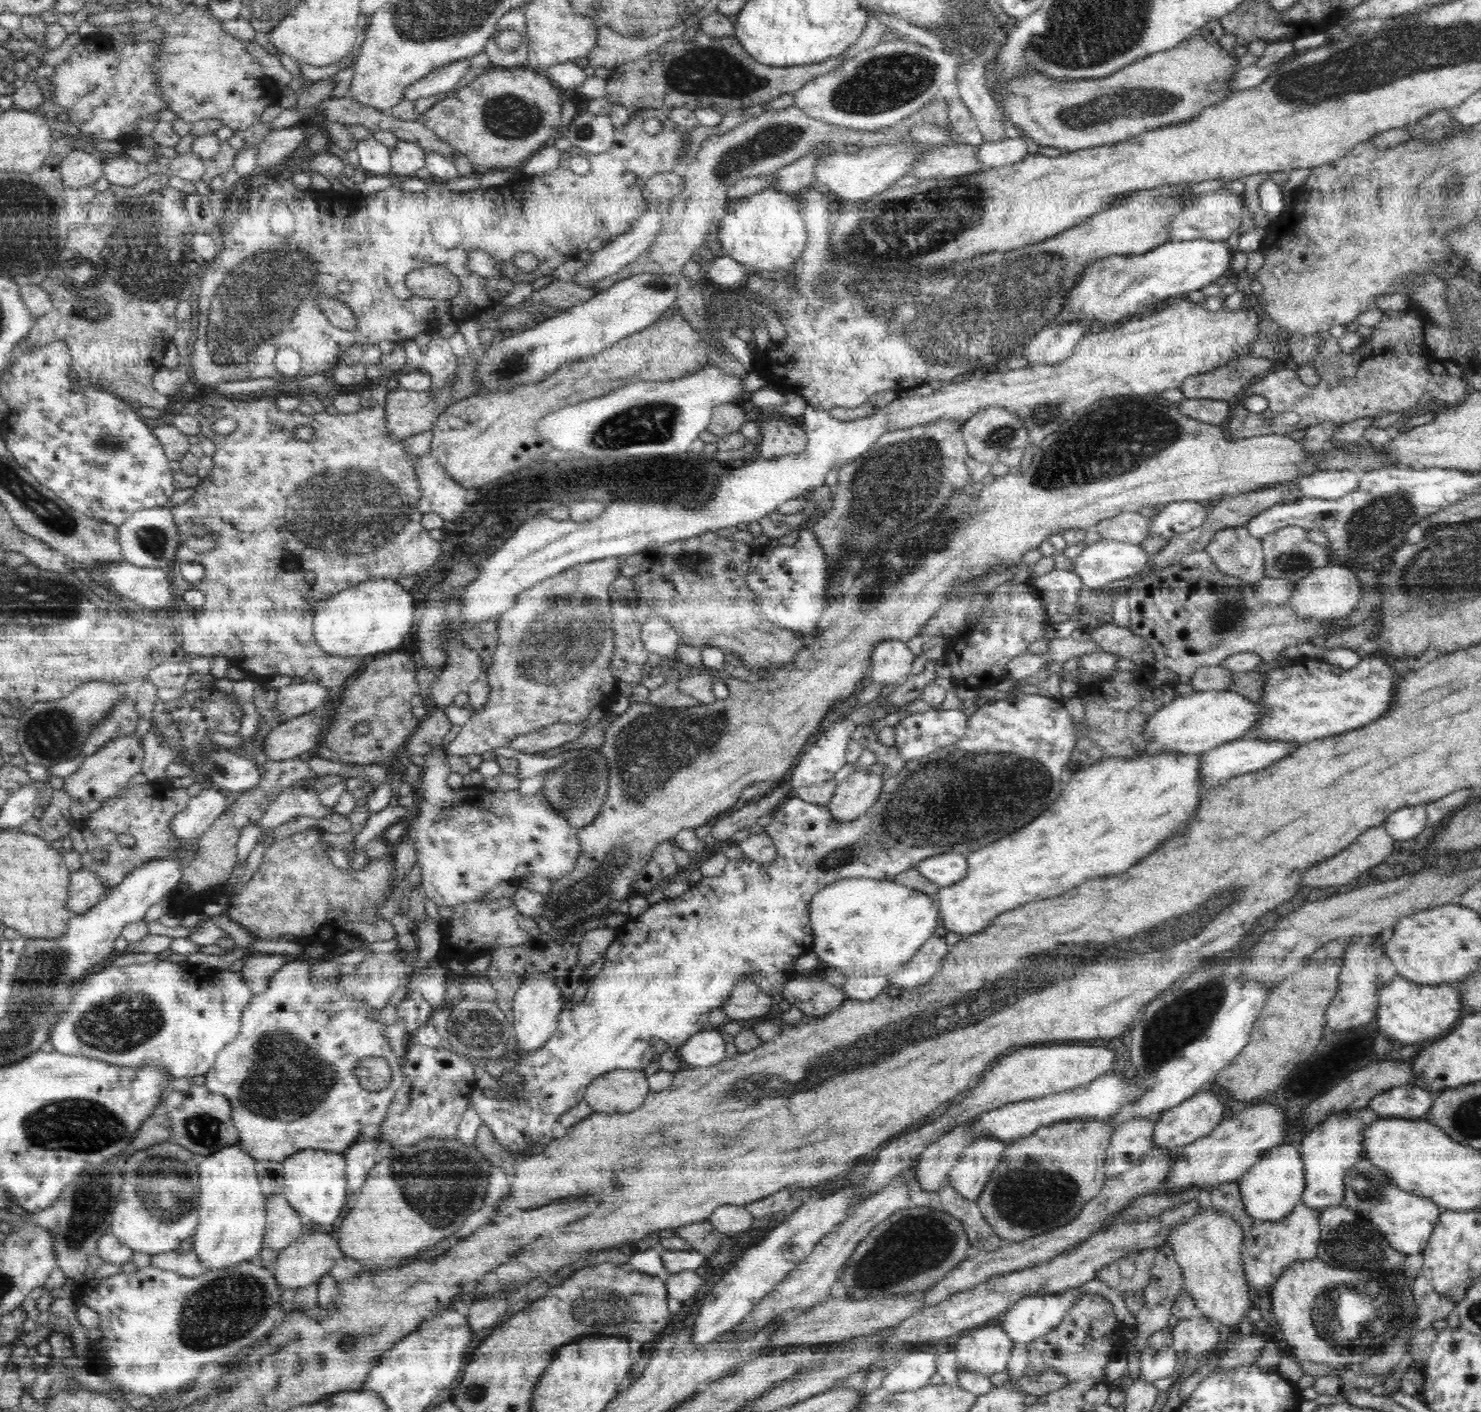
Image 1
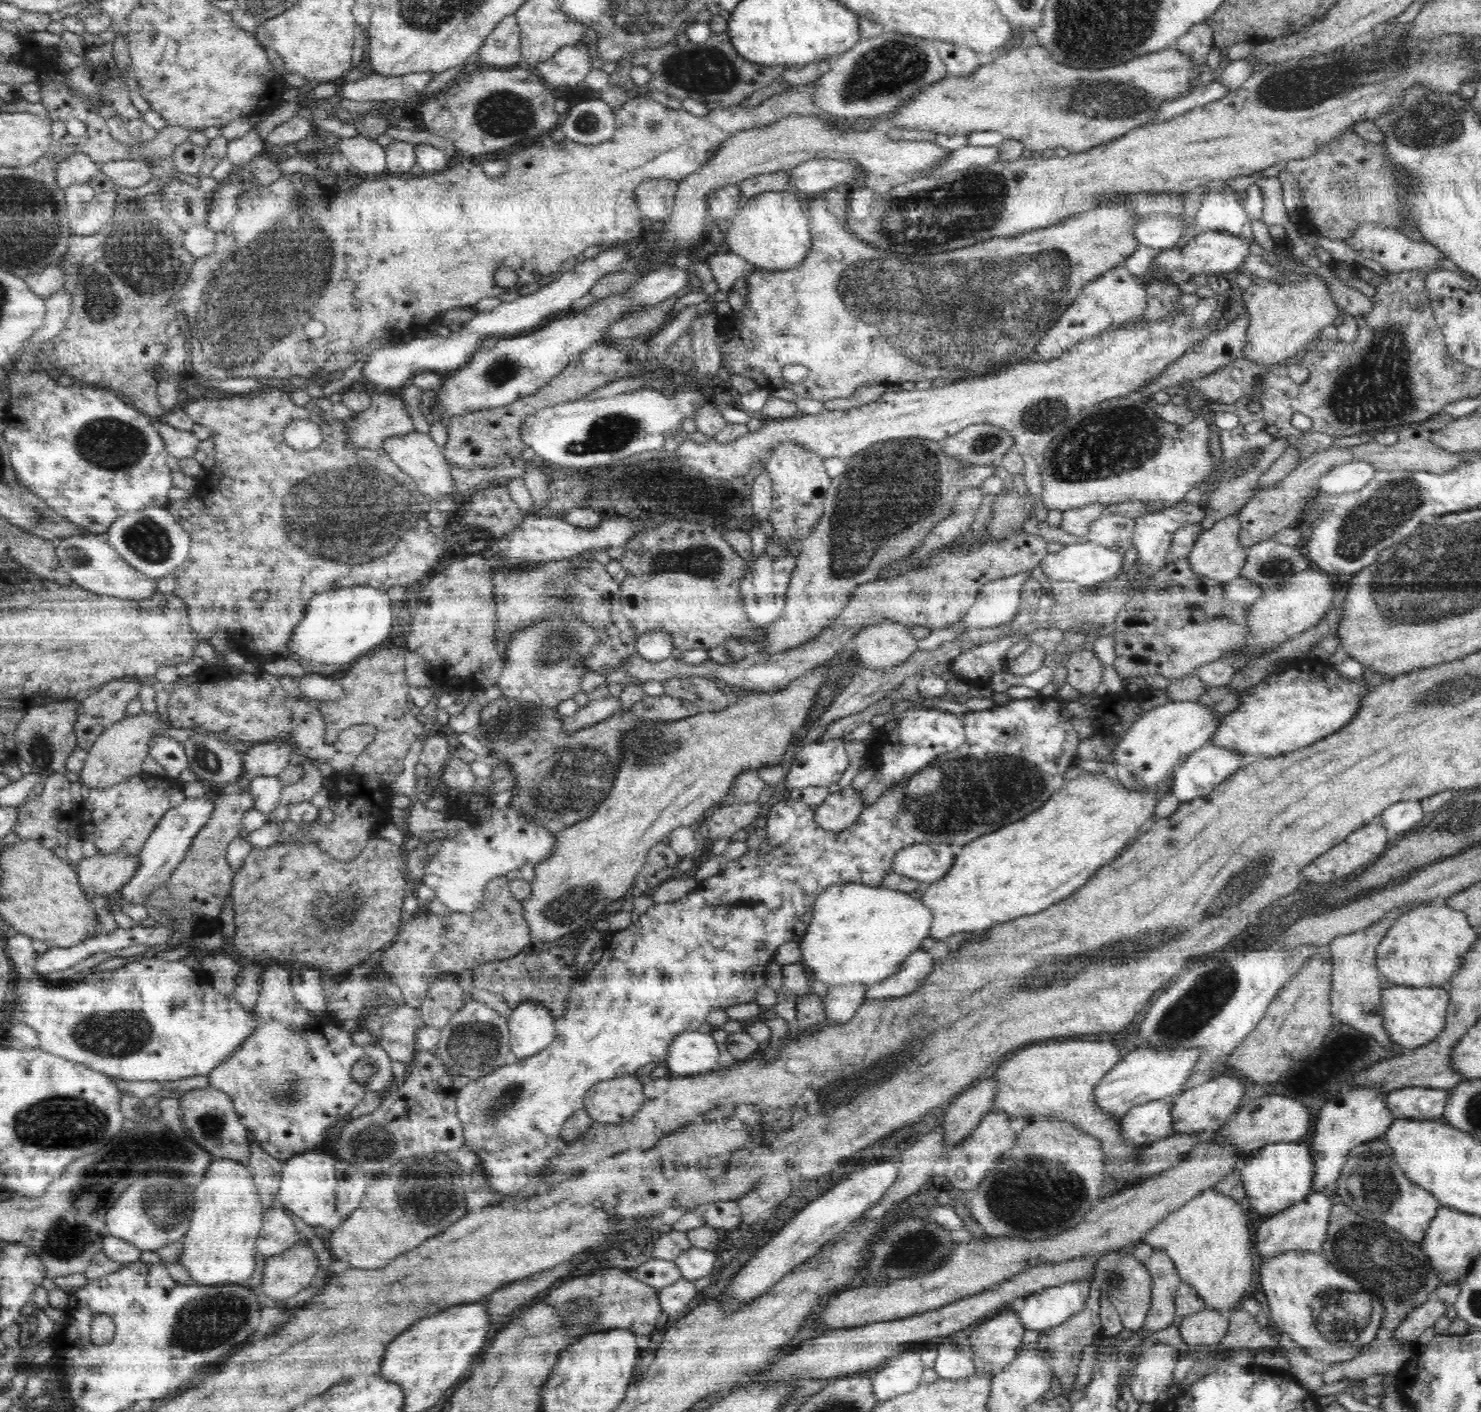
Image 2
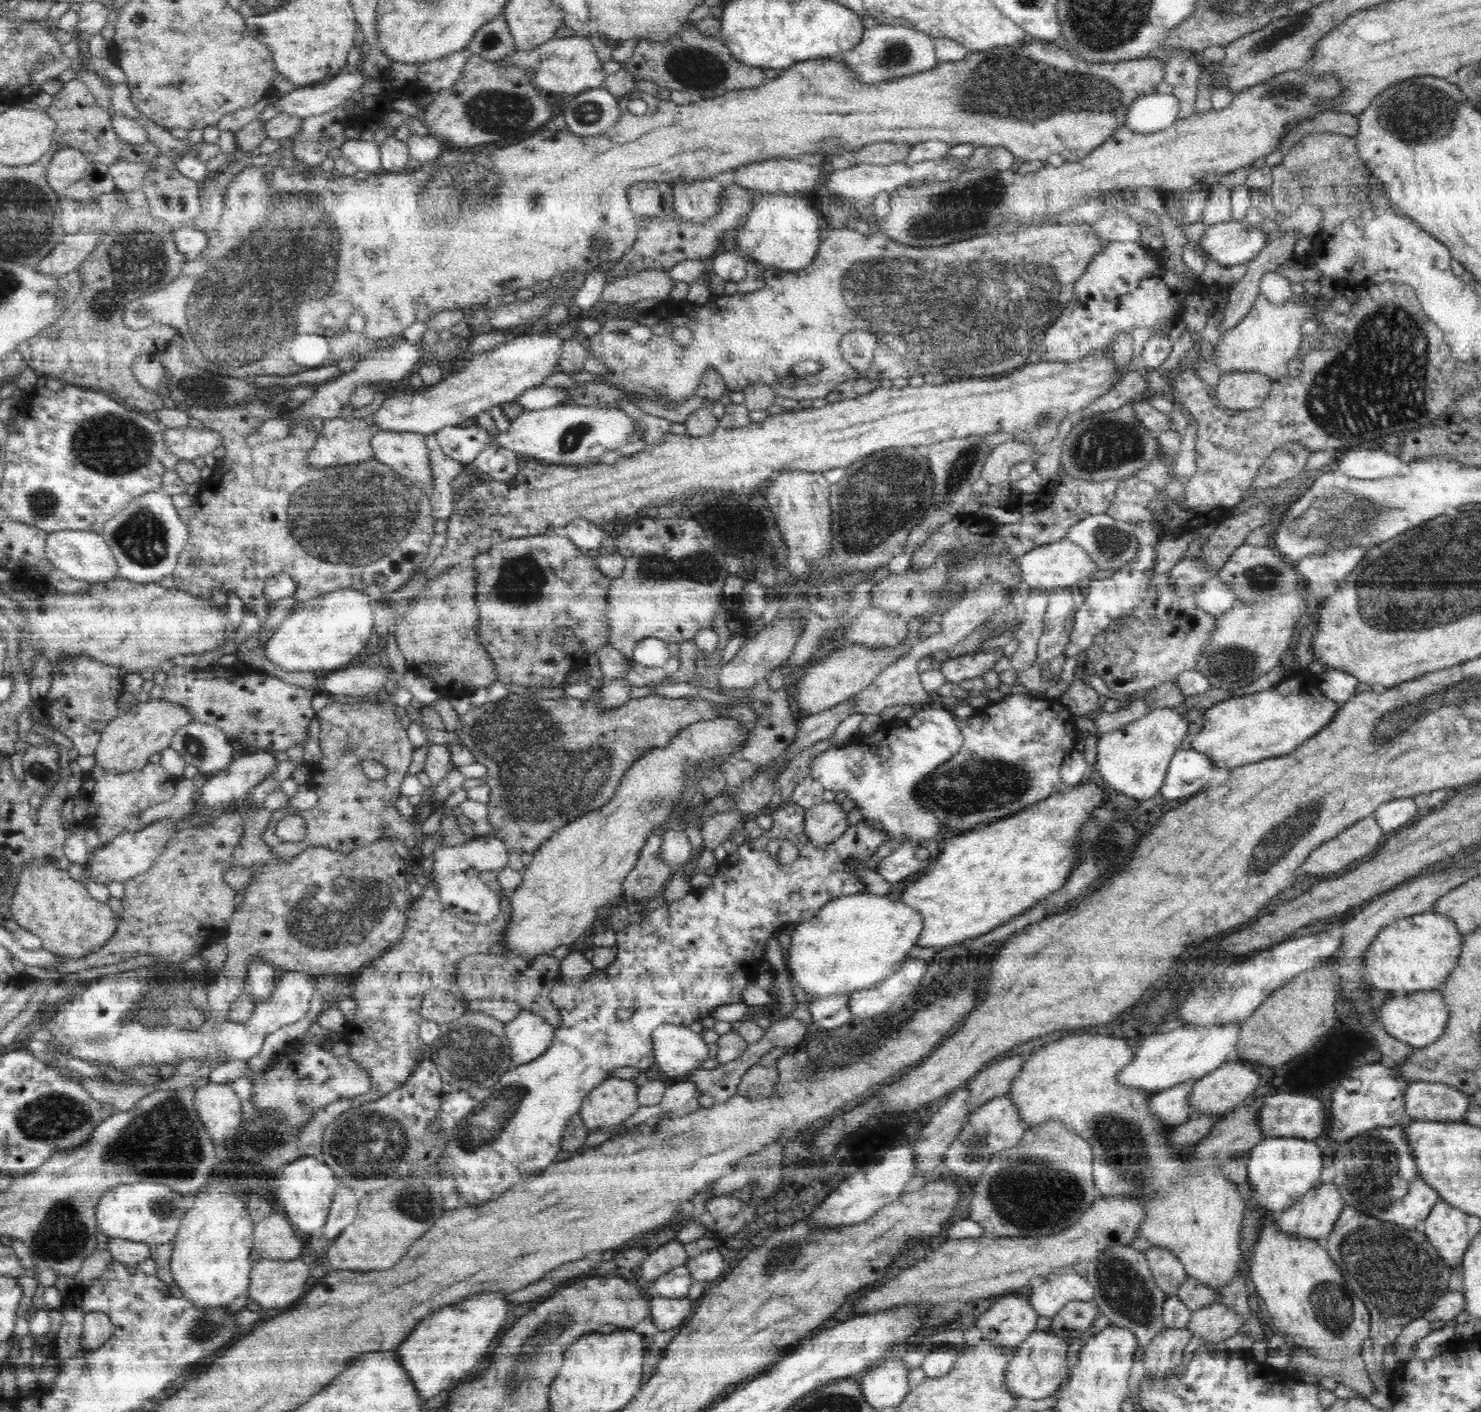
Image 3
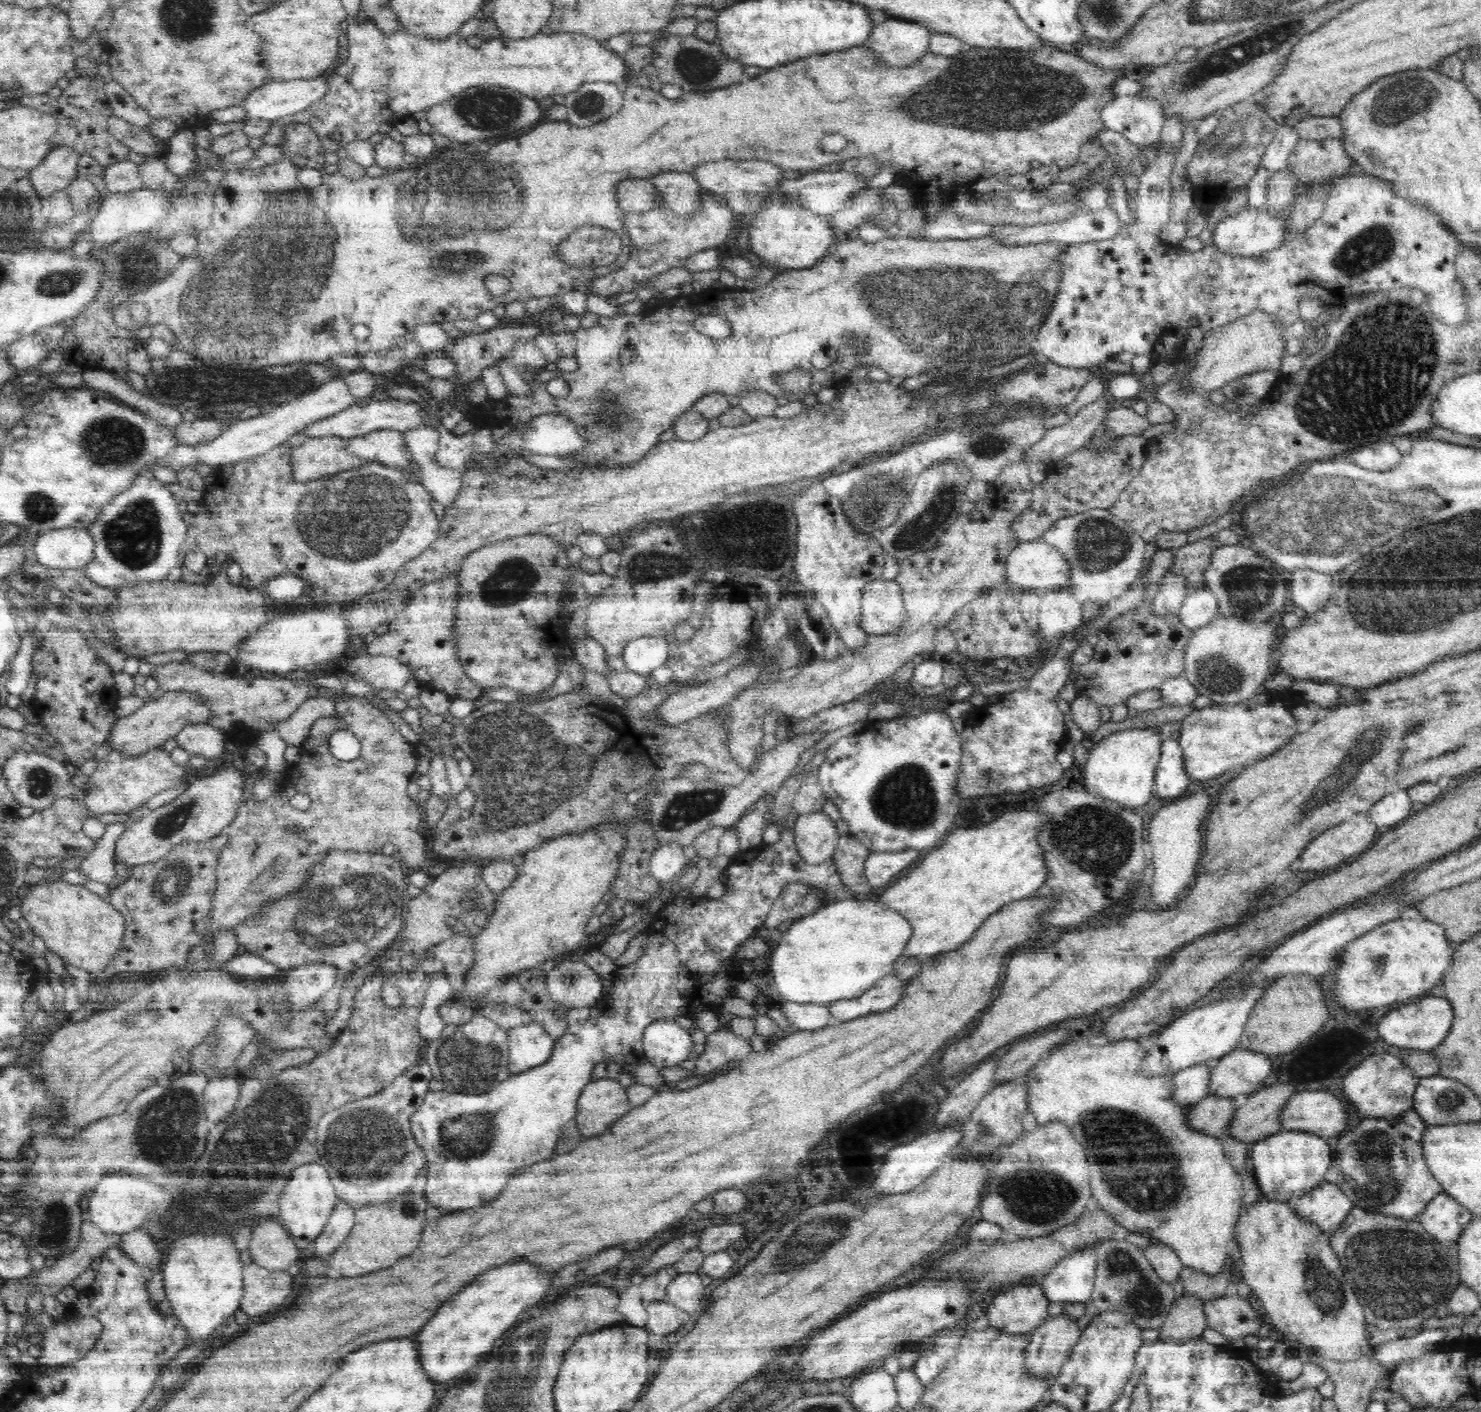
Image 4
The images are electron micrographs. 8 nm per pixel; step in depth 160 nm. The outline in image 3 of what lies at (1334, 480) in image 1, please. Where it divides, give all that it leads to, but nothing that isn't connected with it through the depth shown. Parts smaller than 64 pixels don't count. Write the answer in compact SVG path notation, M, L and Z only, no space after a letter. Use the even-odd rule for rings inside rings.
M1352 450L1344 454L1336 471L1358 480L1378 480L1392 478L1406 470L1406 466L1402 457L1384 450Z

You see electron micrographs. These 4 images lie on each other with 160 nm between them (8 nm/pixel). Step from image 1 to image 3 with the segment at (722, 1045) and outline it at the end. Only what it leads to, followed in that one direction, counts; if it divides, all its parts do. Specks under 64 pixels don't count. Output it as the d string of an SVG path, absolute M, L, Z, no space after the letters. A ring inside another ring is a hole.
M660 1024L653 1032L652 1048L655 1067L671 1077L695 1071L709 1058L702 1033L694 1033L684 1026Z

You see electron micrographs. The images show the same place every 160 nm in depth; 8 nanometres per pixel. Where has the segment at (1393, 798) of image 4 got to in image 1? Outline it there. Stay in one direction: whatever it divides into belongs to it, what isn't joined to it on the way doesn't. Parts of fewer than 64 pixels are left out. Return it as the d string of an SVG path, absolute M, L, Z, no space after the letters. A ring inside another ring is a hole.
M1406 806L1396 810L1384 826L1394 840L1410 840L1426 828L1426 822L1424 806Z

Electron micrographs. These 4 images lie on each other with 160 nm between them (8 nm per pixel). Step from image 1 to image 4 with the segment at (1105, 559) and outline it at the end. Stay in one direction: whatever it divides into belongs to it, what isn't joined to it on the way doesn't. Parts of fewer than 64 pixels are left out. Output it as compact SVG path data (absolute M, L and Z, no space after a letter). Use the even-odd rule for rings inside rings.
M1038 540L1016 546L1005 562L1004 574L1012 588L1068 586L1069 566L1056 548Z

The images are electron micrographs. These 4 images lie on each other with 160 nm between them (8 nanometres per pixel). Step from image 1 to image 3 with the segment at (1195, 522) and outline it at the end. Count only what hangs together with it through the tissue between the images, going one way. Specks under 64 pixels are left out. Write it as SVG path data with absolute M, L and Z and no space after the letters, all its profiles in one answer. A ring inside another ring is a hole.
M1136 524L1134 533L1140 544L1138 557L1109 578L1094 579L1090 582L1088 595L1083 604L1076 609L1069 643L1063 650L1064 656L1076 656L1080 652L1087 651L1094 643L1094 636L1108 630L1108 626L1120 616L1128 615L1148 594L1149 580L1154 576L1152 568L1155 565L1156 546L1158 542L1162 542L1162 539L1159 537L1159 532L1153 528L1153 524Z

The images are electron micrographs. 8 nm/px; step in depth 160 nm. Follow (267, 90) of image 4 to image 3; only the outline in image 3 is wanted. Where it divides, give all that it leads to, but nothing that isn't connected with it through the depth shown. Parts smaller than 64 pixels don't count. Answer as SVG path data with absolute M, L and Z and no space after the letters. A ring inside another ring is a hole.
M343 71L314 85L294 87L278 97L275 106L281 114L300 118L321 115L346 102L364 83L364 76L358 71Z

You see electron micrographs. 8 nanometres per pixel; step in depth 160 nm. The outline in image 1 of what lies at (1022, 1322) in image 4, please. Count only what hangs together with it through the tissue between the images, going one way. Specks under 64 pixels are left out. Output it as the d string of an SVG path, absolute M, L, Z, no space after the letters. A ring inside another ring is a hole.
M998 1326L978 1327L971 1329L969 1336L964 1336L955 1344L956 1369L960 1371L972 1371L972 1373L991 1374L1002 1372L1008 1364L1013 1348L1013 1340L1008 1337L1007 1332Z

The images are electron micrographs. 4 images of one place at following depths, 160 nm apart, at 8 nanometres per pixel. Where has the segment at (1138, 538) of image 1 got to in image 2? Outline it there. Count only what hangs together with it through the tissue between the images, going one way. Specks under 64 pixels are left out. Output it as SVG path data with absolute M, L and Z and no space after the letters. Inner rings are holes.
M1105 511L1089 526L1088 543L1126 553L1133 546L1134 519Z

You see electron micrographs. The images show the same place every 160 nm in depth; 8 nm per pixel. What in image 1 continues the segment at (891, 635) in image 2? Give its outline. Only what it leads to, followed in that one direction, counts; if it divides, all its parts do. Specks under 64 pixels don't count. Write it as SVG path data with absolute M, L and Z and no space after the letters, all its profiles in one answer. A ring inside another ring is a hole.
M883 640L872 651L868 678L883 685L904 682L911 674L912 662L916 657L904 641Z

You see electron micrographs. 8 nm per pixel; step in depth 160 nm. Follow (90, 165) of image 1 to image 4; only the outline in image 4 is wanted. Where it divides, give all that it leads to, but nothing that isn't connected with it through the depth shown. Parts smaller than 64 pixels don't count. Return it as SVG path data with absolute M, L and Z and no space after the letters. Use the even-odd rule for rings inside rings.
M71 147L53 148L38 166L29 169L28 177L35 193L42 198L42 204L58 192L64 190L77 175L80 154Z

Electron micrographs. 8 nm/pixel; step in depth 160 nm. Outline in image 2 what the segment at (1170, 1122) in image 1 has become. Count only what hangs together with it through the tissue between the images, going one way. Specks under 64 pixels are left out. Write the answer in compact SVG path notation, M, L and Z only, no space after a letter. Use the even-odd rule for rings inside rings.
M1220 1075L1171 1097L1174 1132L1188 1134L1191 1132L1200 1133L1204 1130L1218 1131L1228 1122L1228 1116L1239 1110L1244 1092L1246 1092L1246 1087L1244 1087L1241 1078Z

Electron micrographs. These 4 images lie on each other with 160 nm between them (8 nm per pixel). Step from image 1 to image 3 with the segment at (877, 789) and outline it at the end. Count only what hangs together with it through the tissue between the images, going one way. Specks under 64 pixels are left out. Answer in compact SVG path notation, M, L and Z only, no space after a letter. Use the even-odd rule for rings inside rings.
M823 801L805 809L805 835L818 848L834 842L848 827L847 814L834 801Z

